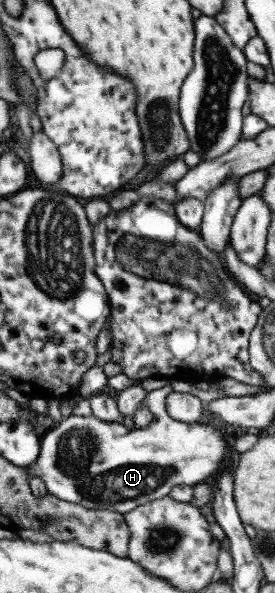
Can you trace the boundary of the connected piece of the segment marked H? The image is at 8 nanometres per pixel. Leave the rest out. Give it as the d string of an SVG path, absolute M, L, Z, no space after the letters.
M165 382L163 384L158 384L153 390L147 392L146 398L144 398L144 403L146 407L152 413L152 422L144 428L132 427L128 428L121 421L116 422L104 422L99 418L96 418L94 415L90 416L78 416L70 415L69 417L62 419L57 425L51 425L47 431L42 433L41 436L41 451L39 452L38 458L35 460L35 463L32 466L25 467L27 470L27 477L30 479L38 478L42 479L48 492L51 495L57 496L66 502L73 502L74 504L79 504L84 508L91 508L92 510L108 510L114 512L121 512L123 515L131 510L134 510L137 506L141 504L146 504L151 500L158 500L163 496L166 496L172 492L172 489L175 486L180 486L181 484L188 485L198 485L201 480L208 478L210 474L218 473L225 465L230 465L232 452L235 451L234 447L230 446L226 441L226 437L222 435L222 432L218 430L217 426L212 424L202 424L202 423L183 423L179 420L174 420L166 412L166 398L173 391L173 387L170 383Z

